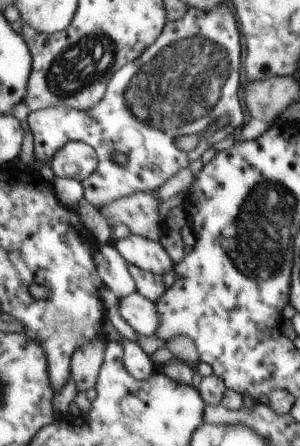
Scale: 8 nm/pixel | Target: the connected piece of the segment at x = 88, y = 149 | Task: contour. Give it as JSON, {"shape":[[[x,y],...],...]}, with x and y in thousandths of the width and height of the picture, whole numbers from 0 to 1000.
{"shape":[[[237,316],[170,357],[183,397],[240,399],[273,410],[327,381],[327,341],[283,316]]]}

